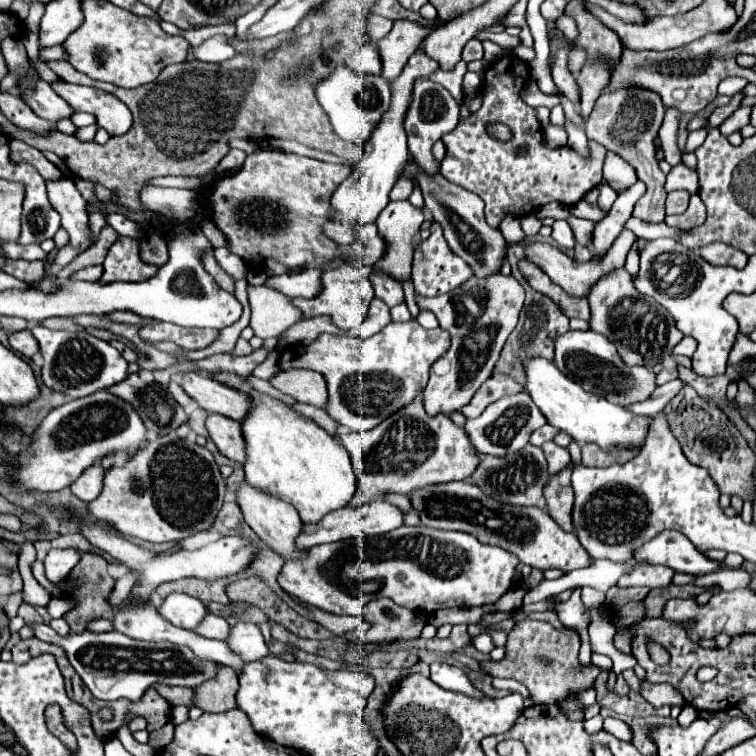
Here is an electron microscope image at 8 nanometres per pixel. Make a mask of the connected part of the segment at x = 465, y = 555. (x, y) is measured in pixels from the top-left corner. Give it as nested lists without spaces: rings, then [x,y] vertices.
[[[425,525],[419,527],[399,527],[385,535],[375,535],[369,539],[345,539],[341,543],[325,543],[313,547],[305,557],[285,561],[277,583],[291,595],[327,611],[333,615],[355,615],[359,617],[367,603],[389,597],[399,607],[411,611],[433,613],[445,607],[459,605],[489,605],[497,603],[515,583],[519,559],[497,545],[479,543],[473,535],[457,531],[437,531]]]

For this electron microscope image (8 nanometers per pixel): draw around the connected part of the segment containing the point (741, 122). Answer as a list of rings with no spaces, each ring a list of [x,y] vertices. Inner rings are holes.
[[[741,107],[719,129],[723,131],[723,135],[731,135],[733,131],[739,131],[745,125],[749,125],[749,121],[751,121],[751,107]]]

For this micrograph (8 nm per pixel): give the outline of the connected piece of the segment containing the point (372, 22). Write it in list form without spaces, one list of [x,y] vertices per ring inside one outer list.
[[[375,14],[371,15],[367,21],[368,33],[374,42],[385,37],[392,27],[393,22],[390,19]]]

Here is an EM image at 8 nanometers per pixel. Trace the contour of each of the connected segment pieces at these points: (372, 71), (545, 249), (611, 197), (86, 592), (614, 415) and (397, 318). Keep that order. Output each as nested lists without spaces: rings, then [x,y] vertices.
[[[367,43],[365,47],[361,47],[353,59],[349,61],[351,69],[361,75],[361,77],[367,77],[367,75],[381,75],[381,59],[377,55],[377,49],[375,49],[375,43]]]
[[[625,229],[625,231],[621,231],[621,235],[617,237],[617,241],[611,245],[611,249],[609,249],[607,253],[603,253],[601,257],[593,257],[593,259],[587,261],[587,263],[577,263],[575,259],[569,259],[559,247],[553,247],[553,245],[549,245],[549,243],[529,243],[529,245],[525,245],[525,251],[527,251],[527,259],[533,261],[533,263],[537,263],[537,265],[539,265],[557,285],[561,285],[571,297],[587,297],[589,291],[591,291],[591,287],[593,287],[601,277],[605,277],[605,275],[609,275],[611,271],[615,271],[615,269],[619,269],[619,267],[625,265],[625,257],[627,257],[633,241],[635,241],[635,235]]]
[[[599,185],[597,189],[599,189],[599,205],[601,205],[603,209],[609,209],[609,207],[613,205],[617,193],[615,193],[609,185]]]
[[[83,553],[77,567],[71,571],[71,575],[83,575],[81,591],[77,591],[77,595],[71,595],[79,601],[79,605],[65,615],[71,631],[81,633],[91,619],[113,617],[115,607],[109,607],[109,593],[115,583],[109,577],[107,567],[109,563],[103,557],[95,553]]]
[[[527,357],[523,361],[523,371],[525,371],[525,391],[531,395],[539,411],[545,415],[547,423],[569,433],[575,441],[597,443],[603,449],[609,449],[611,445],[639,447],[645,443],[649,427],[647,417],[637,417],[625,411],[623,407],[609,403],[605,397],[585,391],[579,383],[563,375],[553,361],[545,357]]]
[[[405,302],[391,308],[390,314],[393,322],[407,322],[411,320],[411,314]]]

